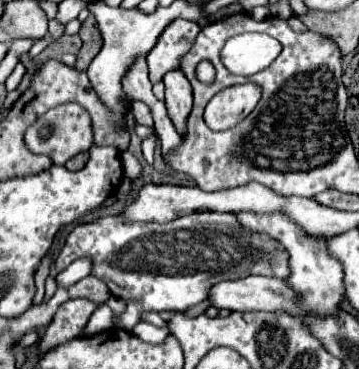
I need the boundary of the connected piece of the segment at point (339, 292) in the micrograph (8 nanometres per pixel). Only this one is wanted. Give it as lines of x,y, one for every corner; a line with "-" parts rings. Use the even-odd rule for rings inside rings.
239,215
239,223
251,231
261,231
275,237
285,249
289,249
291,277
287,283
301,293
303,307
307,307
307,311
335,311
335,307
339,307
343,301
343,267
339,267
339,263
323,251
321,237
309,237
305,231
299,231
295,223
287,223
287,219
279,215

